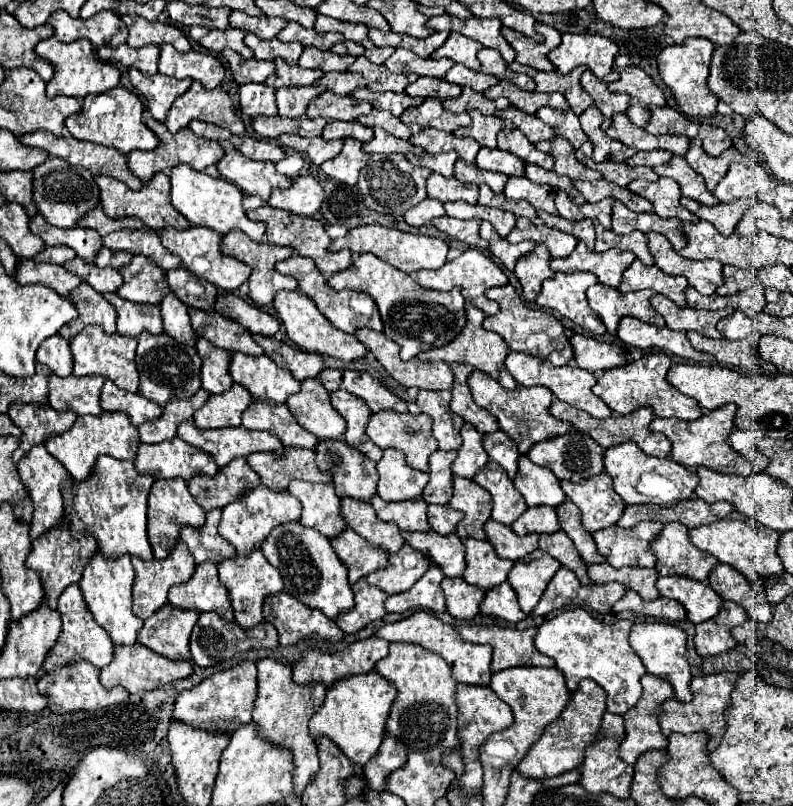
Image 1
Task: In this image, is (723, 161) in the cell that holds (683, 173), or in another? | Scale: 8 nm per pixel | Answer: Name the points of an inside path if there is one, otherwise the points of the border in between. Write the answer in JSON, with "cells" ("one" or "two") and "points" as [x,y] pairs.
{"cells":"two","points":[[685,157],[691,168],[704,178],[709,192],[713,193]]}

